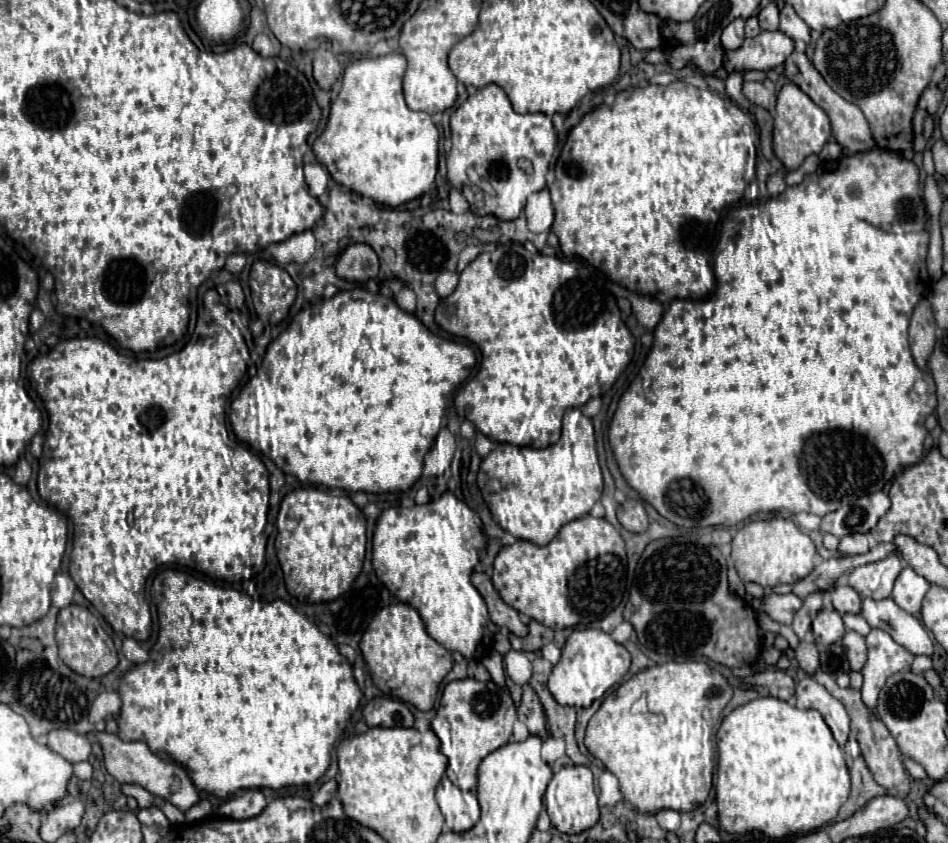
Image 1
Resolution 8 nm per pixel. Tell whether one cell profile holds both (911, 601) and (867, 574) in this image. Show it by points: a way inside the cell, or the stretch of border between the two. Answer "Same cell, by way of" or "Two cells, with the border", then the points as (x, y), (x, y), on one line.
Two cells, with the border (891, 597), (895, 581), (897, 580), (897, 577), (899, 577), (899, 575), (901, 574), (901, 571), (904, 569), (905, 565)

